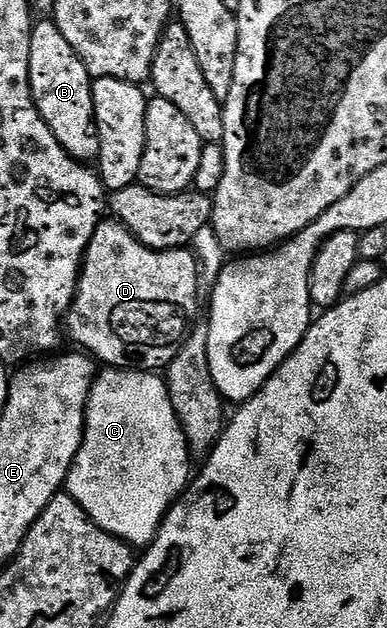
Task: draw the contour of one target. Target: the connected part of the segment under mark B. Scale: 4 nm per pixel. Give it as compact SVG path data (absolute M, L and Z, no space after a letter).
M51 19L38 20L31 35L29 60L29 86L35 107L51 129L57 142L82 163L89 163L100 154L101 144L97 134L93 82L87 67L75 55L71 43L63 39L63 31Z

